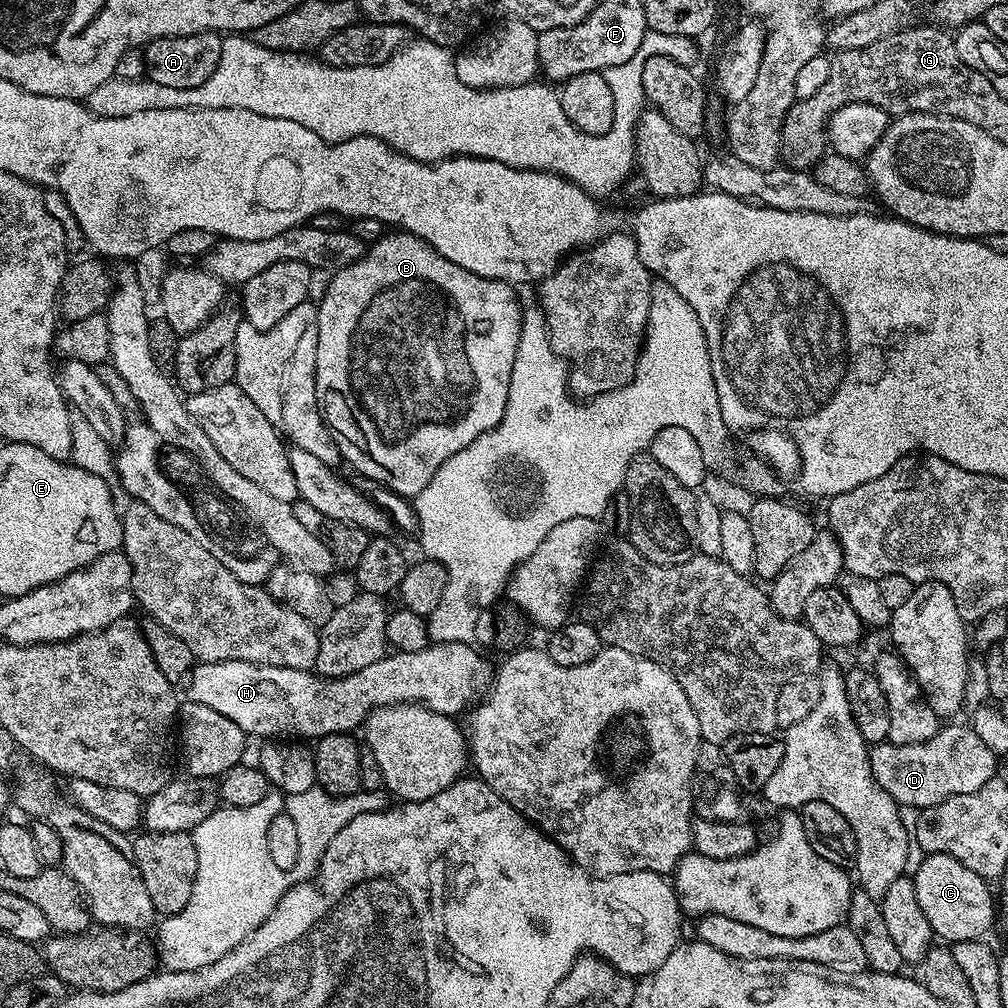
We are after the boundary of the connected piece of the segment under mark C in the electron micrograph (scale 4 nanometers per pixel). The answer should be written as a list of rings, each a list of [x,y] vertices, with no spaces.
[[[926,854],[922,859],[924,859],[918,866],[916,872],[913,873],[913,880],[915,882],[915,890],[917,891],[917,897],[918,902],[921,903],[921,909],[922,914],[925,915],[926,920],[929,922],[932,933],[935,937],[944,938],[943,940],[945,943],[953,944],[958,941],[972,941],[972,940],[979,940],[983,939],[988,933],[986,933],[992,926],[992,924],[995,925],[996,922],[996,900],[992,891],[992,894],[989,890],[991,888],[989,886],[989,883],[982,879],[982,877],[976,873],[974,873],[972,870],[970,870],[969,867],[966,867],[962,865],[962,862],[958,862],[956,858],[954,858],[952,855],[946,855],[946,854]]]

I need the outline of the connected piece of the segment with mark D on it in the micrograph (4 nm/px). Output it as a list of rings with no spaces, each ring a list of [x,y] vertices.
[[[943,725],[934,738],[924,743],[892,744],[879,742],[869,749],[871,772],[875,781],[901,807],[923,810],[946,798],[970,794],[980,790],[986,782],[995,779],[998,757],[974,732],[971,725]]]

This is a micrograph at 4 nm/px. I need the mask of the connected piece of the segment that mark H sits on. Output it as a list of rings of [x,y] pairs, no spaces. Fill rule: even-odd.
[[[432,642],[422,650],[393,651],[391,654],[378,658],[370,666],[358,670],[357,673],[336,679],[324,679],[312,670],[294,670],[282,666],[251,664],[237,660],[200,662],[191,669],[192,689],[189,690],[187,699],[193,704],[210,706],[210,710],[218,710],[218,714],[226,714],[226,718],[230,718],[230,722],[238,722],[238,726],[242,726],[242,730],[249,737],[300,738],[296,736],[305,736],[309,742],[339,732],[355,733],[375,708],[384,708],[388,704],[423,704],[432,712],[455,717],[456,712],[462,711],[468,703],[471,705],[477,698],[483,697],[494,679],[493,665],[488,665],[487,658],[482,653],[475,652],[472,647],[471,643]]]

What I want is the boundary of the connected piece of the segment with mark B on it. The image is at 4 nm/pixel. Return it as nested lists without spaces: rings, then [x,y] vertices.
[[[392,230],[381,236],[374,246],[365,251],[364,257],[337,271],[334,278],[329,279],[326,298],[318,301],[320,354],[316,399],[320,401],[326,423],[336,438],[341,457],[346,464],[348,460],[353,473],[376,480],[399,496],[414,498],[424,489],[426,482],[430,482],[446,458],[458,454],[458,450],[474,442],[474,438],[502,422],[510,374],[514,370],[514,354],[518,354],[522,303],[516,297],[516,292],[517,289],[511,284],[482,278],[478,274],[470,274],[470,270],[462,270],[462,266],[454,266],[454,262],[442,258],[438,250],[427,247],[422,238],[403,230]]]

